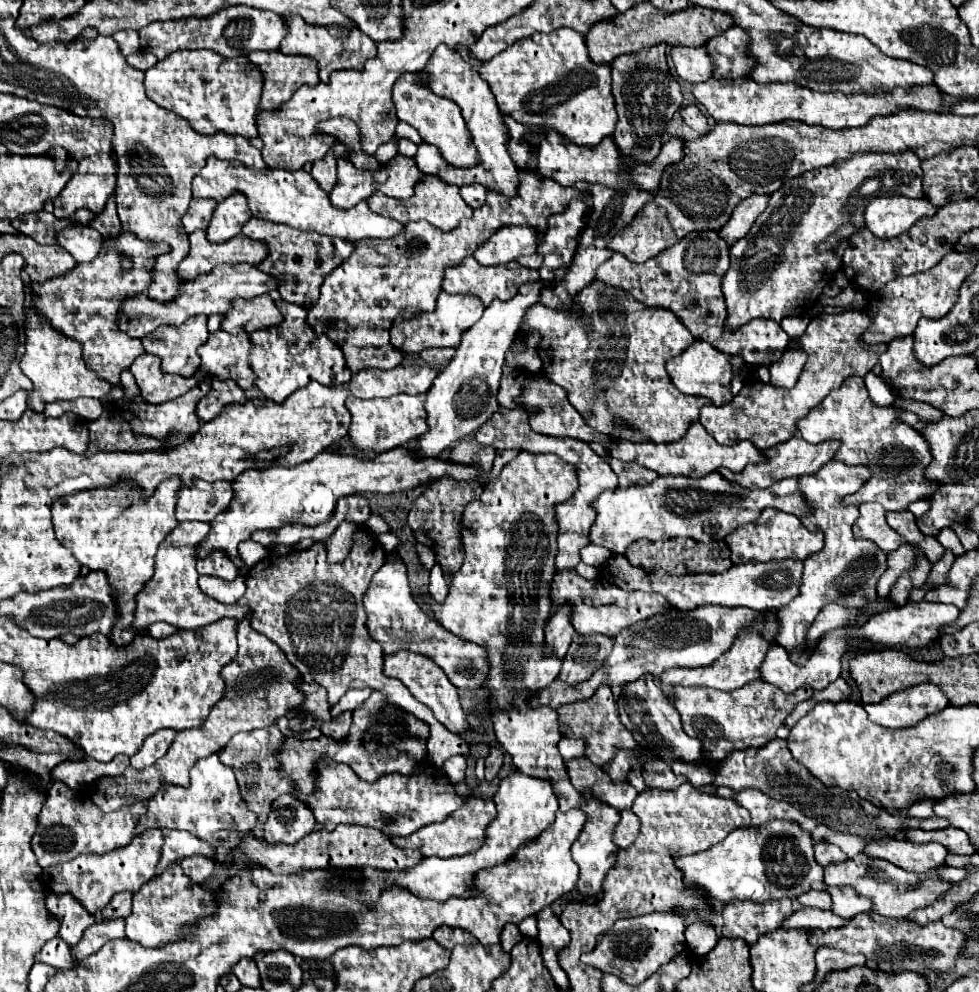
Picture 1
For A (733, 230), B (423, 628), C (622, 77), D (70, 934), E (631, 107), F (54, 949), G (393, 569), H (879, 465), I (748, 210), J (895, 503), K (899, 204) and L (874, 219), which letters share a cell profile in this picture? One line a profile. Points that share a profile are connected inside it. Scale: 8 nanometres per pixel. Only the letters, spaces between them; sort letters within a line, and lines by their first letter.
A I
B G
C E
D
F
H J
K L

